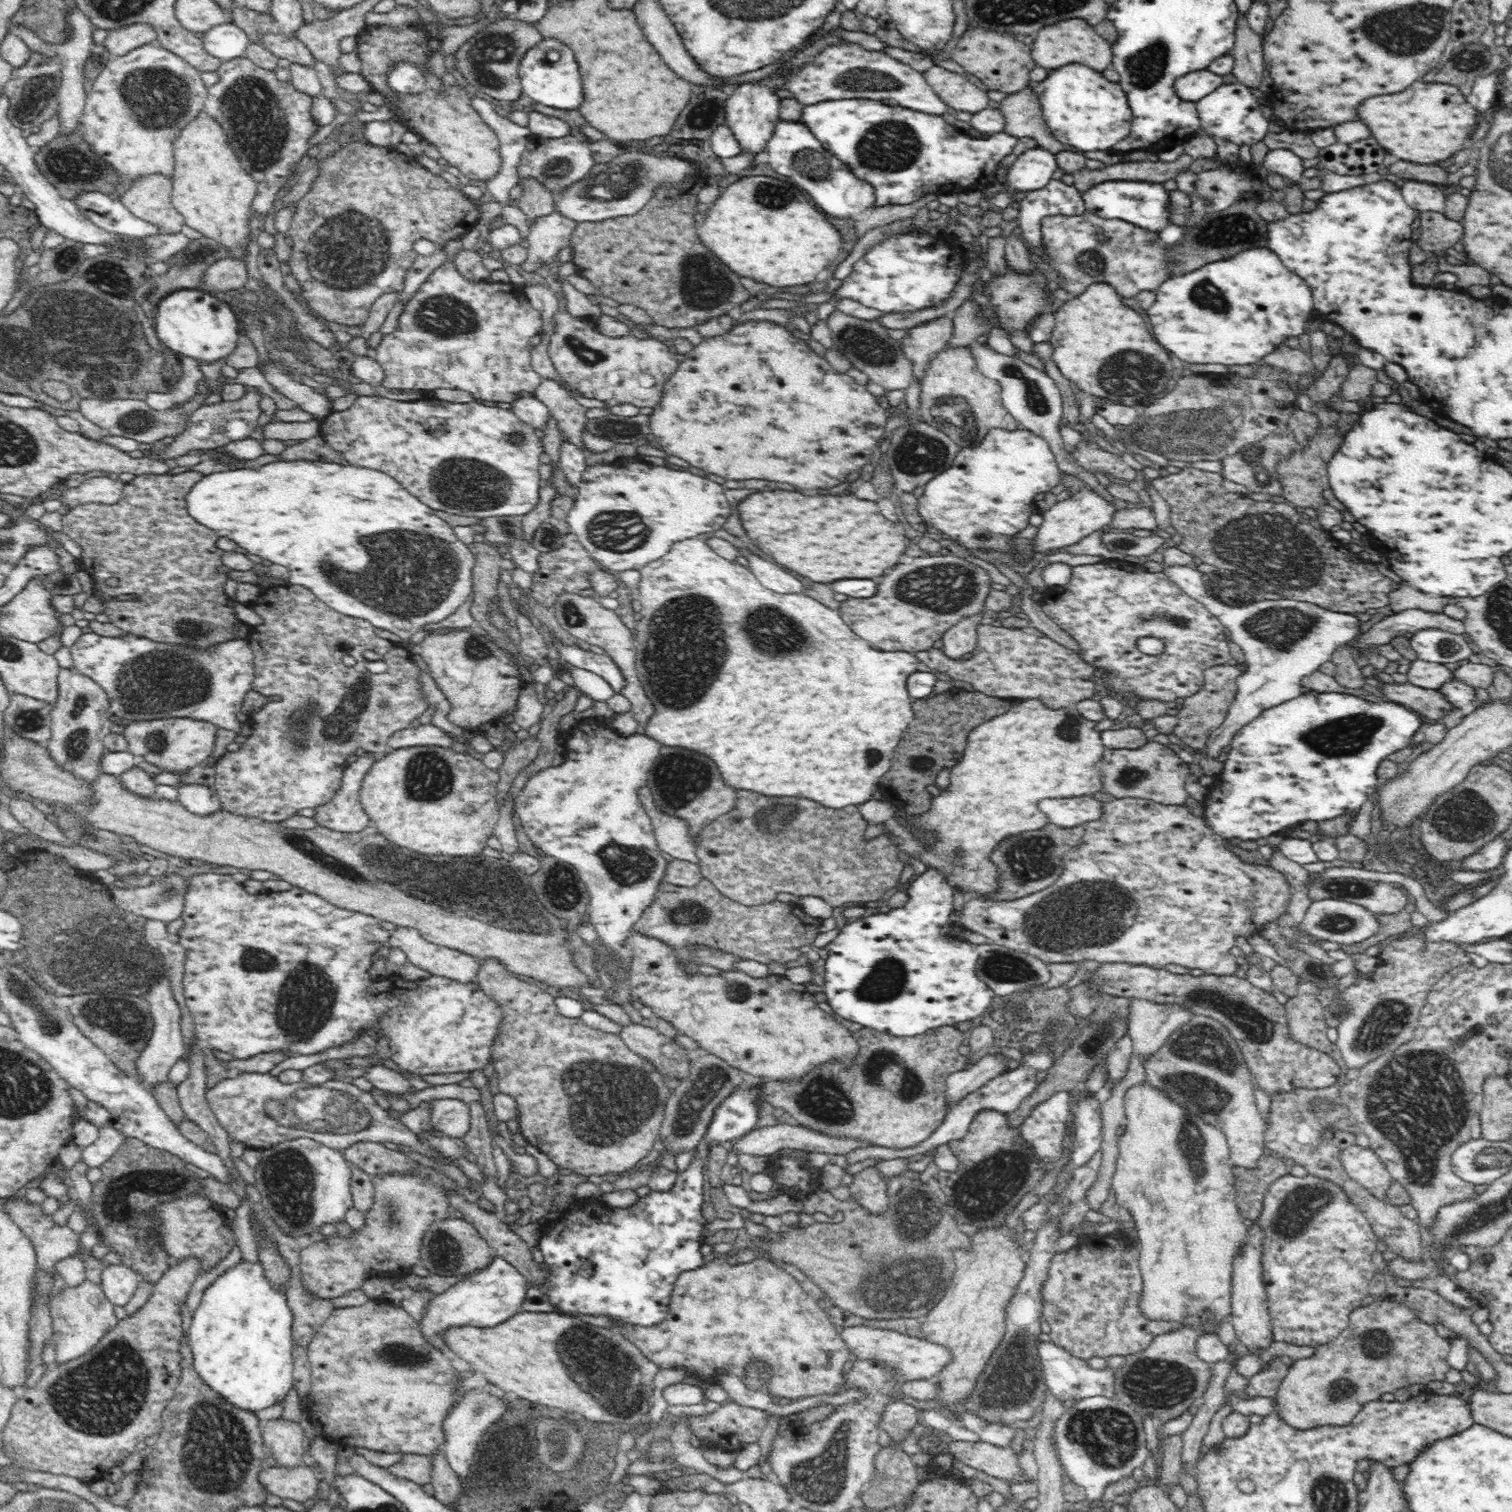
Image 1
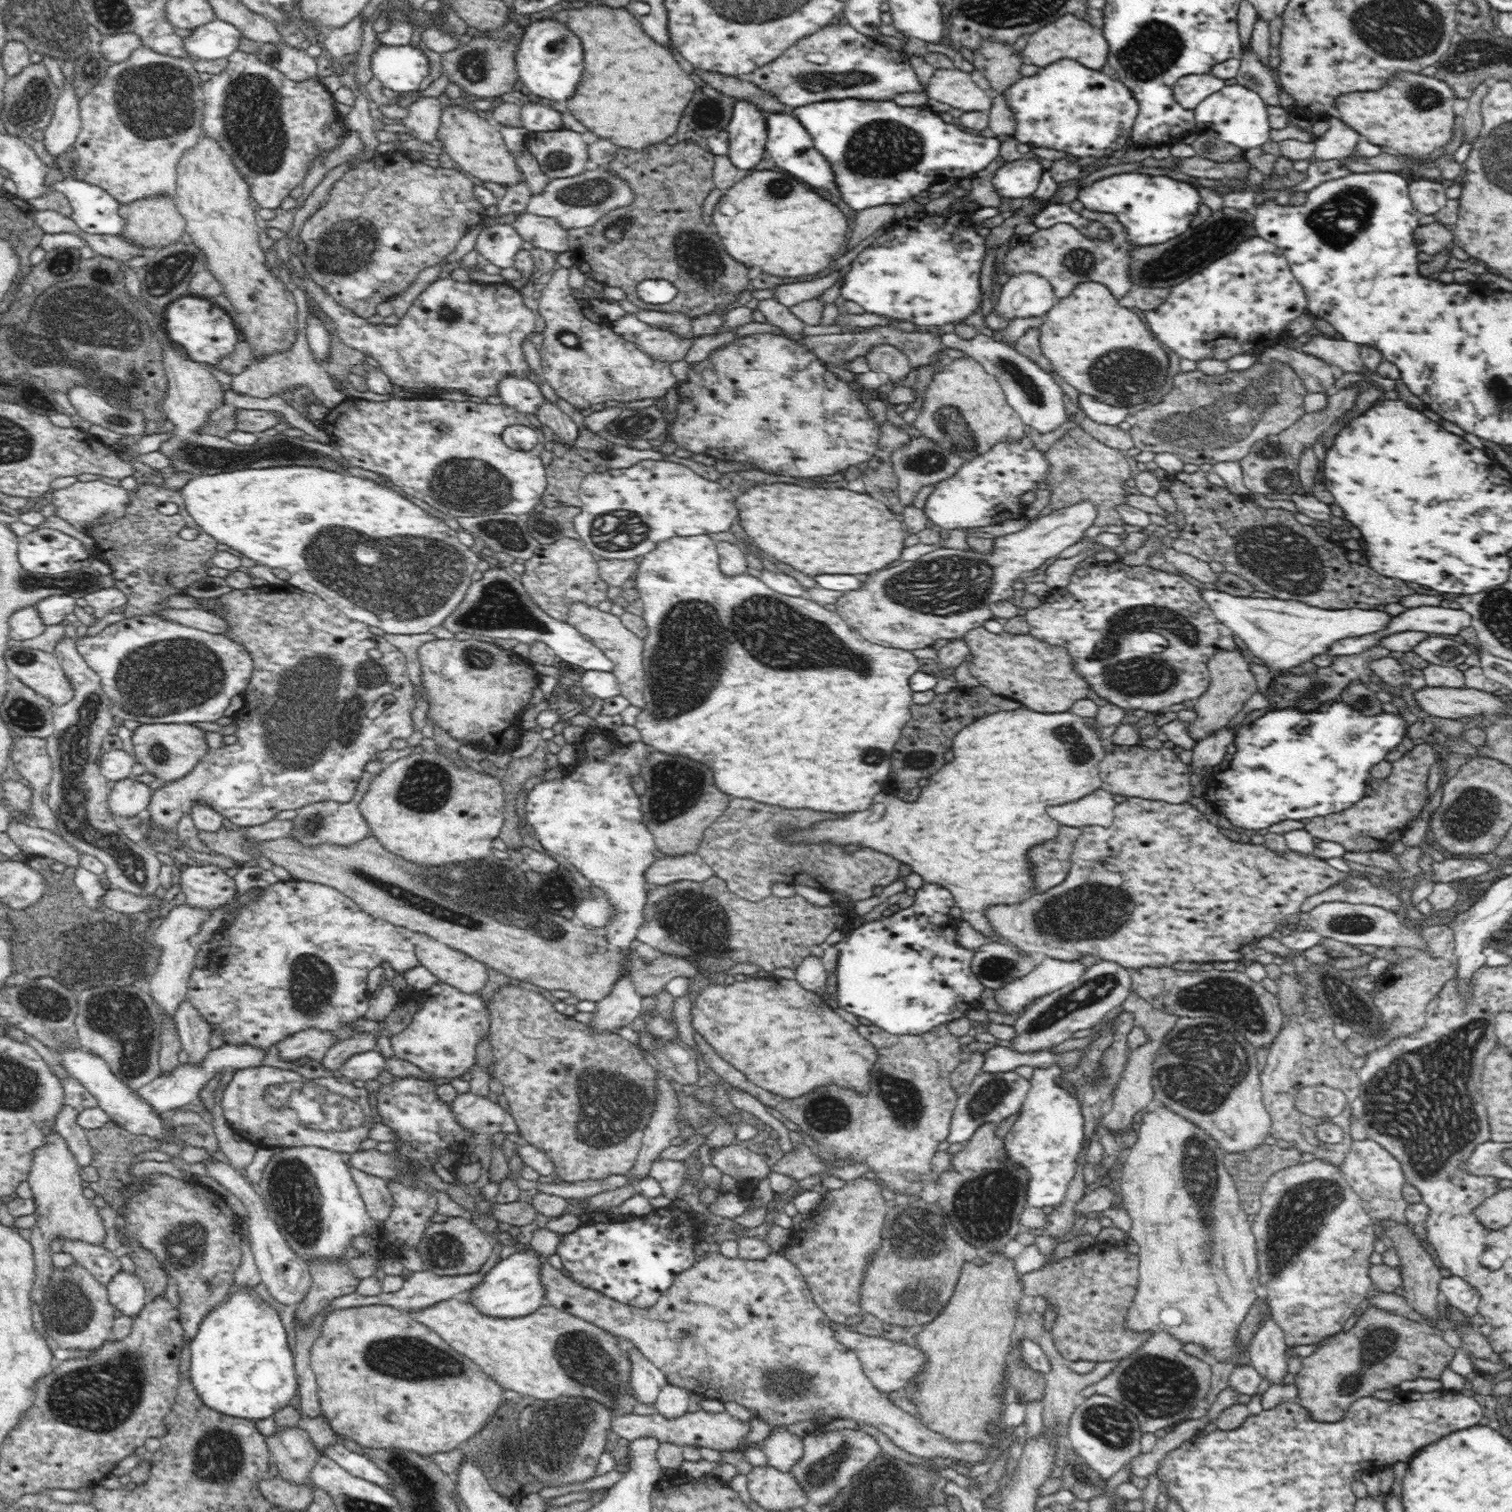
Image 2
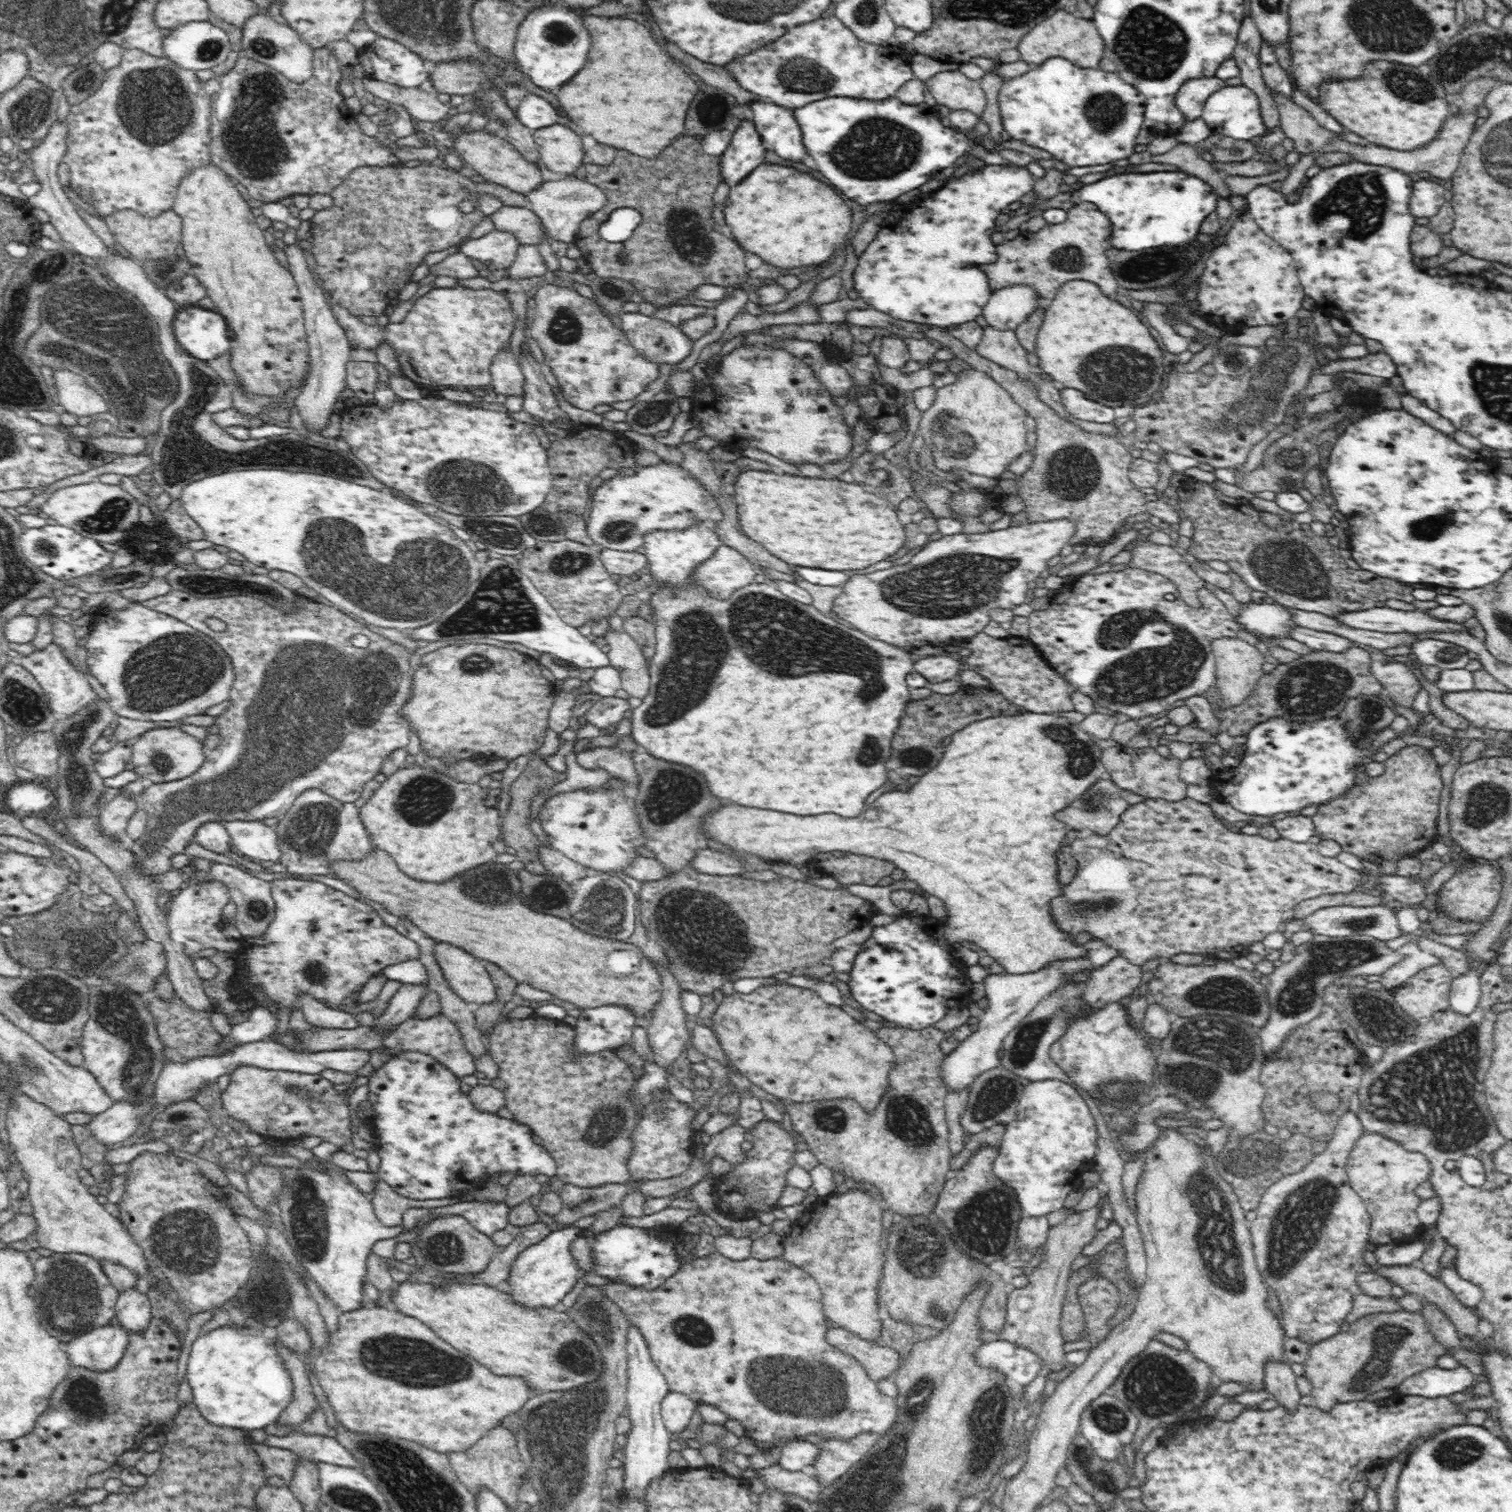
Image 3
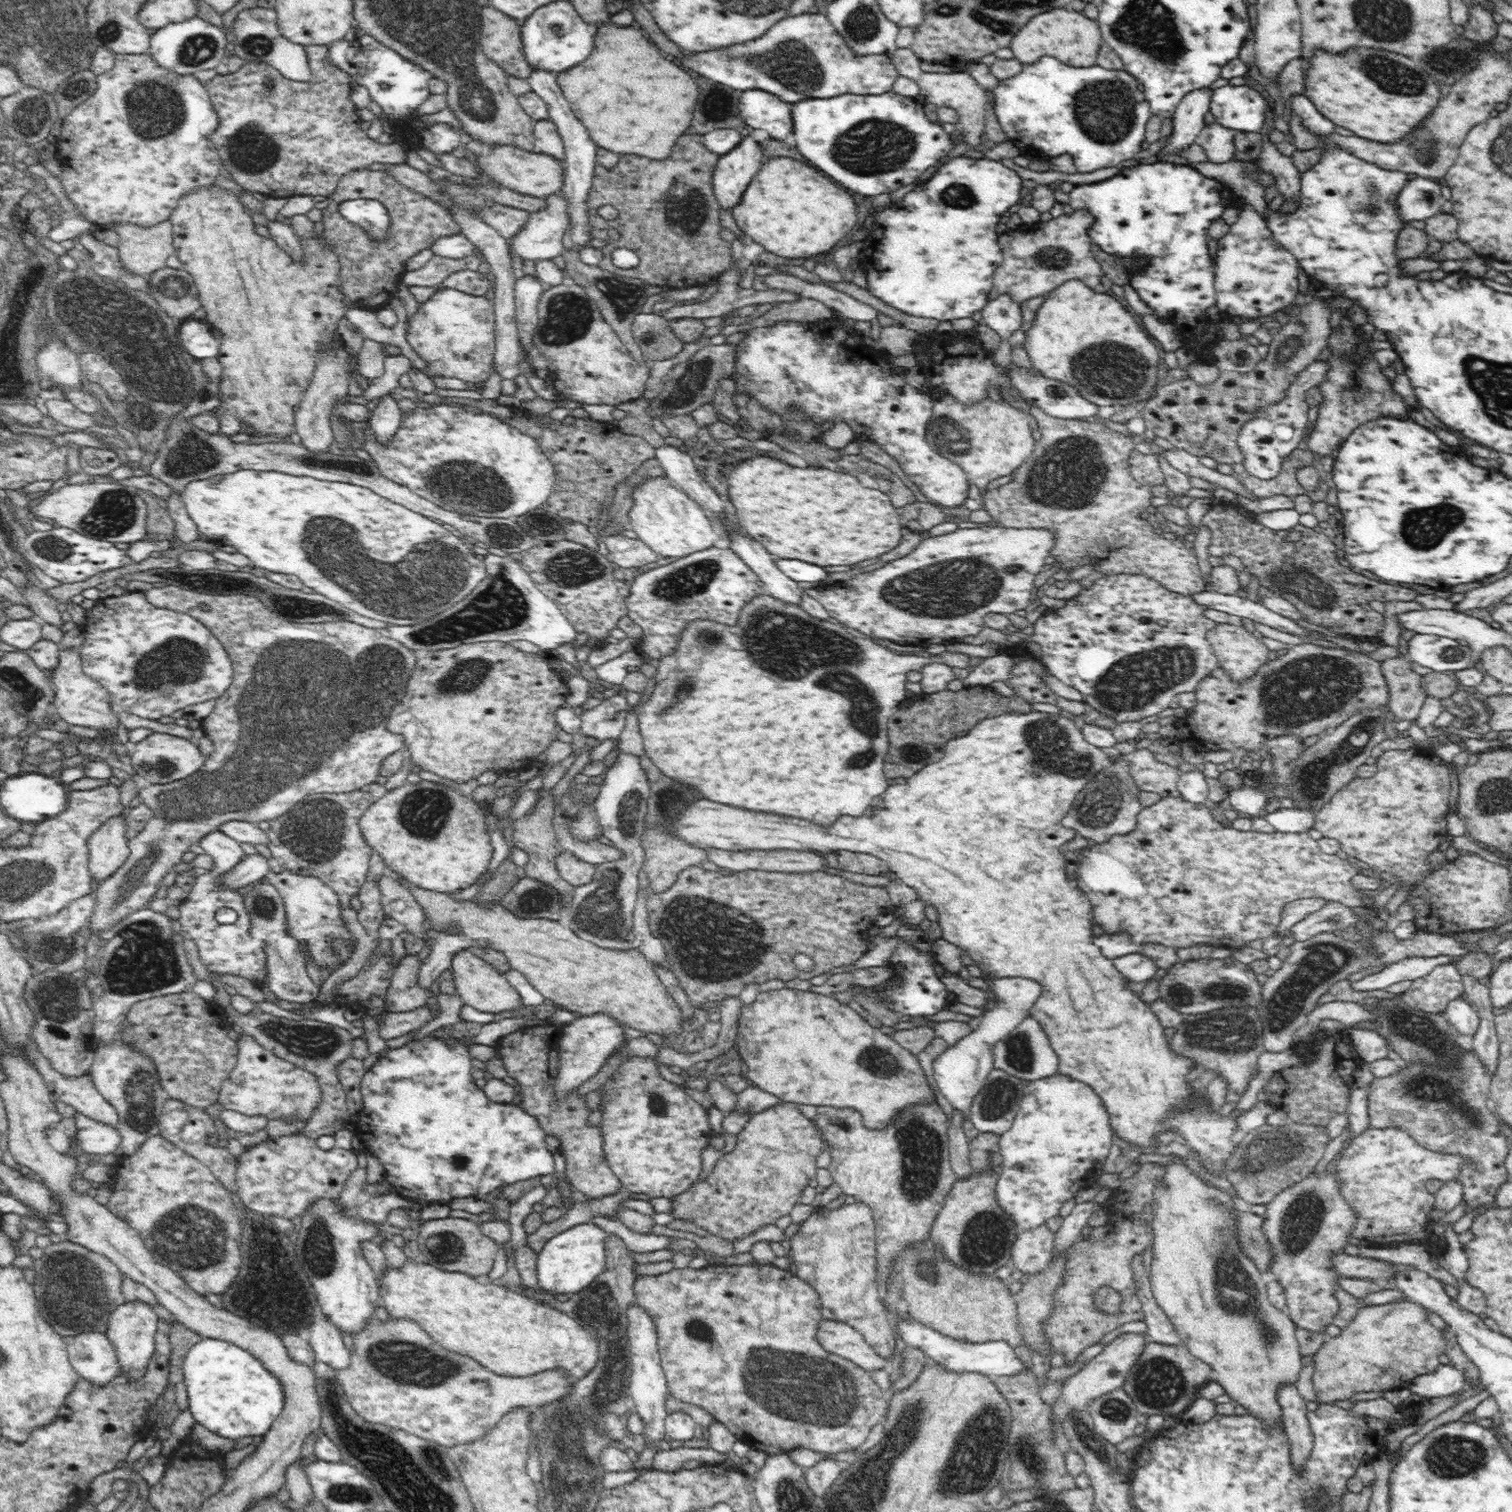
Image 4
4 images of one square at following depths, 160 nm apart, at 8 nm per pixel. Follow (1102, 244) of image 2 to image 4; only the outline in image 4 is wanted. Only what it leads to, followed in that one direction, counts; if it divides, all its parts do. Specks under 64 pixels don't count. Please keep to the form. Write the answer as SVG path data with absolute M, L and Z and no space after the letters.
M1075 211L1071 215L1063 214L1051 221L1029 223L1016 231L1006 231L999 236L1002 249L1002 264L994 272L993 288L988 301L995 300L1001 294L1009 294L1016 303L1024 303L1048 292L1064 281L1080 280L1092 290L1098 292L1102 286L1102 269L1093 252L1093 242L1088 230L1094 217L1086 211Z

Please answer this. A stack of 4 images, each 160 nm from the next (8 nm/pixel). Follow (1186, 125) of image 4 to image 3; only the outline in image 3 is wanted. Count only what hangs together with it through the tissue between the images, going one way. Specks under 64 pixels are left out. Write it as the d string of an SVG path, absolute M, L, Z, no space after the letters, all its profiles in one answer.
M1216 76L1192 78L1178 88L1175 96L1176 106L1186 121L1196 120L1202 116L1202 108L1206 104L1206 99L1225 86L1226 83Z

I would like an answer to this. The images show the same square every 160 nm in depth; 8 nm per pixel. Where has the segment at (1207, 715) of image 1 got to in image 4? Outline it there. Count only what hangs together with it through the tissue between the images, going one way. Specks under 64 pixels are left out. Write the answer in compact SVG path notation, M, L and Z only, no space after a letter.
M1216 623L1207 638L1220 668L1233 682L1246 682L1269 662L1269 649L1243 626Z

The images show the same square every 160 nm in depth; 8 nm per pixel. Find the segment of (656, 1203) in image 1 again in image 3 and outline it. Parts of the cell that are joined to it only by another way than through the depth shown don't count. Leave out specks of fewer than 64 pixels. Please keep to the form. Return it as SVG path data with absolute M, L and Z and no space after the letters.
M619 1224L608 1232L593 1236L590 1240L593 1255L593 1270L611 1283L624 1283L634 1287L652 1290L658 1288L666 1279L671 1278L682 1268L684 1259L678 1259L677 1244L653 1237L640 1227Z

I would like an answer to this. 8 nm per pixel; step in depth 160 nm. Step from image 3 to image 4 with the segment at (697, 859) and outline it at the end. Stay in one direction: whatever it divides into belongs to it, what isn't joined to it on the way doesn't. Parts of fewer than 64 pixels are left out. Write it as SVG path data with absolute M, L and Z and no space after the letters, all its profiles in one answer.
M706 848L707 860L718 868L731 871L765 870L770 872L823 872L828 862L825 853L798 850L743 850L733 851Z

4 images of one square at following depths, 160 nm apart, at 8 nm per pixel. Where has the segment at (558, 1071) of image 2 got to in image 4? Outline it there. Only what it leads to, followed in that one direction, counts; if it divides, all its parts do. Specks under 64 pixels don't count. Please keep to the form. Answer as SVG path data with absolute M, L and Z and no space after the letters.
M550 1023L535 1027L521 1027L515 1032L502 1036L495 1047L498 1057L504 1061L506 1073L518 1082L518 1086L514 1087L514 1091L516 1093L520 1092L522 1095L522 1100L518 1105L522 1105L522 1109L526 1110L526 1113L534 1115L538 1119L538 1123L546 1135L554 1136L561 1141L562 1144L559 1151L566 1158L565 1178L568 1179L573 1189L582 1192L590 1199L610 1197L622 1190L622 1184L610 1167L608 1167L608 1162L605 1160L603 1154L604 1139L602 1139L600 1126L588 1126L588 1116L591 1111L586 1107L584 1096L580 1097L576 1088L576 1090L568 1092L568 1096L564 1096L564 1098L555 1098L553 1084L558 1074L559 1040L562 1035L562 1027L556 1027L556 1025Z

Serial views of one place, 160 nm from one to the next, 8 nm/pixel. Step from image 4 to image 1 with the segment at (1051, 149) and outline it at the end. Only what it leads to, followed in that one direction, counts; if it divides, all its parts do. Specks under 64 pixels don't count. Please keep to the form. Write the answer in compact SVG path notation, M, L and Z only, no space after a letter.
M1072 63L1060 69L1050 70L1048 76L1032 84L1038 95L1044 124L1051 135L1067 148L1078 151L1110 150L1116 142L1130 134L1133 118L1126 93L1117 82L1106 80L1100 72L1088 66Z

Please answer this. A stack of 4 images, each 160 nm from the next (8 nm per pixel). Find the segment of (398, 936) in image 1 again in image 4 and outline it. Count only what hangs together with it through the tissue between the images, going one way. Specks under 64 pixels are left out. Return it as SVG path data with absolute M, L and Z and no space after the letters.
M460 950L458 954L454 954L450 969L452 969L456 994L460 996L464 1005L468 1004L480 1012L488 1012L491 1016L506 1010L524 1008L520 994L510 985L505 975L471 950Z

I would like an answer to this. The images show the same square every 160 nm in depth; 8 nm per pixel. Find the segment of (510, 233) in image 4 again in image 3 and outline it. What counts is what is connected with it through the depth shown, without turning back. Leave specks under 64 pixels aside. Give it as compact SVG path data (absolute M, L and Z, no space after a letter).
M504 205L489 217L495 230L512 233L520 245L538 246L542 242L551 245L554 242L554 239L548 239L548 235L544 233L544 227L538 216L528 208Z

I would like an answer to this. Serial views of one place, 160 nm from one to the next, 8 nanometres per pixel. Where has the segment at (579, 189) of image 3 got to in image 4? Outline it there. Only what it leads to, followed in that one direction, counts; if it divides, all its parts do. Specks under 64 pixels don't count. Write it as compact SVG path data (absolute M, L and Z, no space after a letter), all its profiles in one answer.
M558 192L546 199L547 206L539 212L530 213L526 226L518 235L508 240L510 253L520 256L522 260L551 260L566 250L565 238L570 230L568 221L568 203L562 192Z

